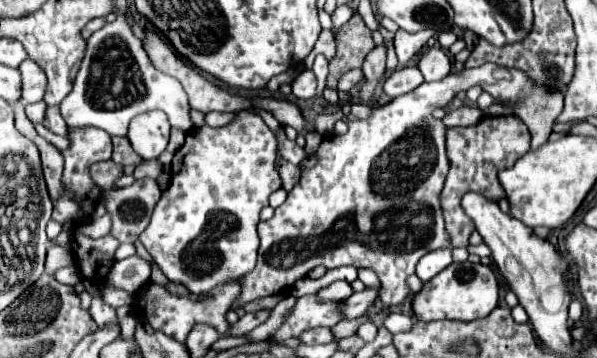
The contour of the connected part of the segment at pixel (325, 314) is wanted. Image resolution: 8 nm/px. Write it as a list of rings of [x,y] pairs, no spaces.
[[[317,294],[301,296],[297,298],[297,304],[285,314],[283,324],[277,328],[277,332],[271,336],[273,342],[285,342],[291,336],[299,336],[301,332],[315,328],[315,326],[335,326],[339,320],[343,320],[343,308],[345,302],[323,302],[317,298]]]

